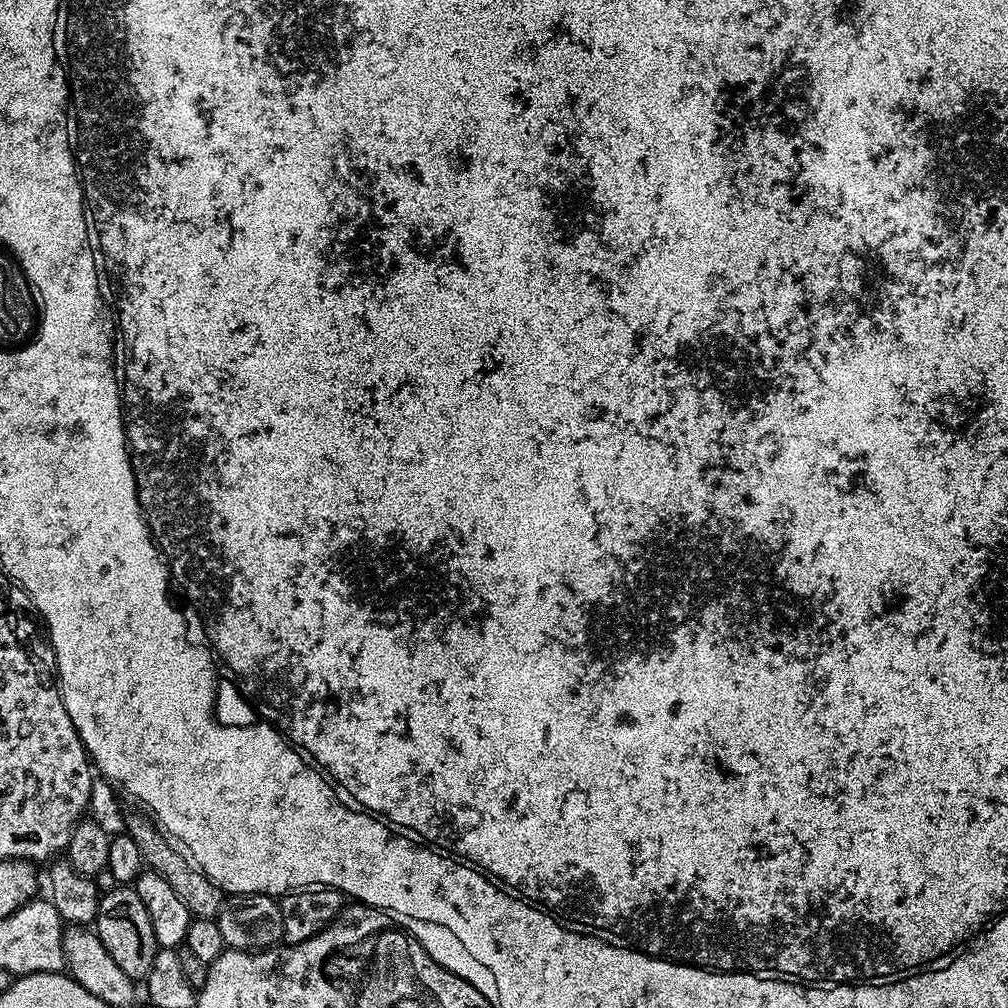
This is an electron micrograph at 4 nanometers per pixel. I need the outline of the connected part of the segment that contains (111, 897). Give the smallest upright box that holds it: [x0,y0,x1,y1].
[94,886,158,982]

